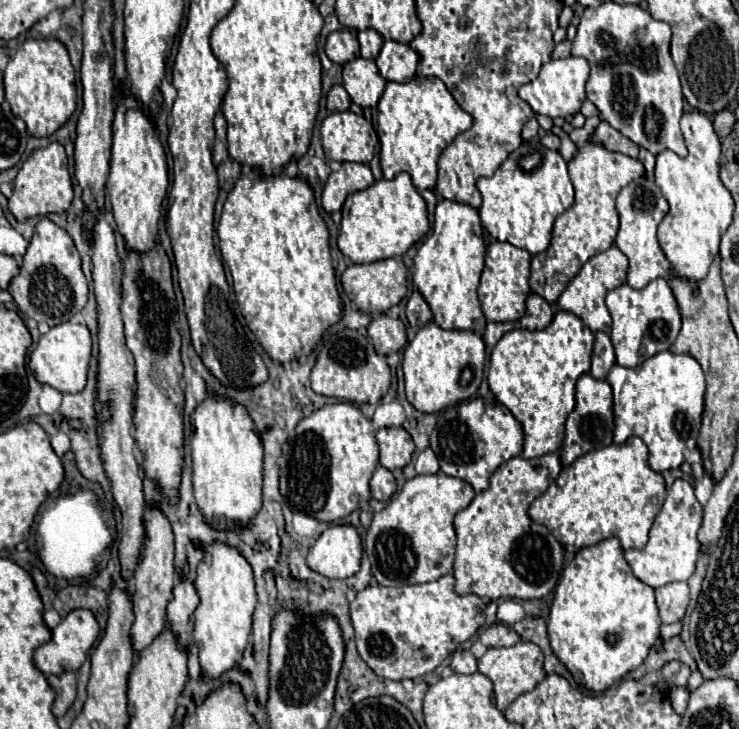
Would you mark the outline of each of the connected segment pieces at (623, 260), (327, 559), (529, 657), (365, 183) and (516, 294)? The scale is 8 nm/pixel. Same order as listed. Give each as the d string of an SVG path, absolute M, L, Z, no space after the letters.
M612 245L610 249L590 257L584 267L580 269L580 273L566 285L566 289L560 293L556 305L564 311L570 311L570 313L576 313L594 333L596 331L604 331L604 333L610 333L610 325L612 325L612 319L610 319L610 313L606 309L606 303L604 303L604 297L608 291L620 287L626 283L626 275L628 275L628 257L624 257L624 253L620 253L620 249L616 249L616 245Z
M330 525L310 547L306 563L328 579L346 579L358 573L362 541L352 525Z
M520 641L512 647L500 647L500 649L488 649L484 653L482 659L478 659L478 673L486 675L492 685L494 685L494 693L496 693L496 707L500 711L504 711L516 697L520 697L526 691L532 691L544 677L544 669L542 669L542 653L536 645Z
M342 163L342 167L330 173L324 193L322 193L322 207L326 213L336 213L342 209L342 203L348 195L362 191L374 183L372 171L364 163Z
M492 241L486 247L486 259L484 259L484 271L480 277L478 297L488 321L518 321L524 315L524 309L526 309L524 303L530 293L530 287L528 287L530 259L532 257L528 251L518 249L510 243Z

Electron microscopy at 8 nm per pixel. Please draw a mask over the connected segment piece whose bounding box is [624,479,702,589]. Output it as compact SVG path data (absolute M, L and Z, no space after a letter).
M676 479L668 489L668 497L662 505L662 511L656 515L654 525L650 529L650 541L644 549L628 549L624 557L632 569L632 573L650 587L662 587L674 581L688 581L688 577L696 569L696 561L700 555L700 543L696 533L702 523L702 505L698 503L694 489L688 481Z

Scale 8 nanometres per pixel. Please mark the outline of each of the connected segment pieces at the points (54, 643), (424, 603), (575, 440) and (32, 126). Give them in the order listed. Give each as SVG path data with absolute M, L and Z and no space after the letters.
M74 609L68 613L68 617L62 619L62 623L52 631L52 639L44 645L40 645L34 651L34 665L44 673L44 675L60 675L64 671L78 671L80 665L84 663L88 649L94 645L100 629L98 623L88 609Z
M452 573L422 585L370 585L350 605L356 647L364 663L390 681L420 679L434 671L456 647L484 625L484 603L478 595L458 595Z
M580 375L576 383L576 407L566 419L566 433L560 449L560 461L562 465L570 465L576 461L576 457L582 457L584 453L608 447L612 443L612 431L614 431L614 419L612 419L612 389L606 381L594 379L592 375Z
M26 39L18 47L16 55L10 59L4 71L4 89L6 89L6 101L10 103L12 113L26 123L28 133L32 137L50 137L76 111L76 75L70 65L66 47L56 39Z

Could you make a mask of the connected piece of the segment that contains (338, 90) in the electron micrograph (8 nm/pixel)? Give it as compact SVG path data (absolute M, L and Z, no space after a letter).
M334 85L330 91L328 91L328 97L326 97L326 107L328 111L336 113L336 111L348 111L350 107L350 97L346 93L346 89L342 85Z

